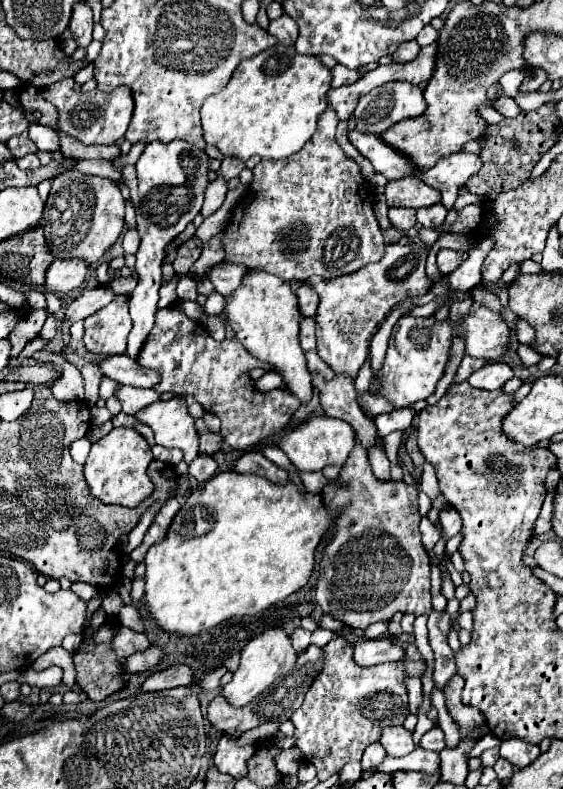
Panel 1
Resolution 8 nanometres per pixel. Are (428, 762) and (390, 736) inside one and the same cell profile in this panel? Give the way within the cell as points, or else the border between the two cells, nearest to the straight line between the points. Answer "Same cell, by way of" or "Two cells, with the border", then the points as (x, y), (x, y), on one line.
Two cells, with the border (387, 755), (390, 755), (391, 757), (404, 757), (405, 755), (409, 755), (409, 753), (412, 753), (416, 749), (417, 745)

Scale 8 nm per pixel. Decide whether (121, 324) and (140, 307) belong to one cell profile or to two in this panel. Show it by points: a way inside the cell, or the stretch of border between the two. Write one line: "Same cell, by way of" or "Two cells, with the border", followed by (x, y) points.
Two cells, with the border (126, 354), (128, 336), (132, 329), (132, 319), (129, 311), (130, 297)

